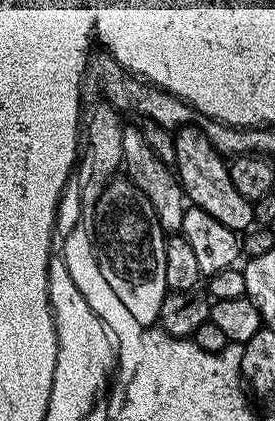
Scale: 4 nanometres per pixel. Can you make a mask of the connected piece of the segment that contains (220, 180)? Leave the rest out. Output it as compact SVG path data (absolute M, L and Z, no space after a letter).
M183 127L174 134L176 161L174 172L183 186L183 196L194 208L205 211L217 219L217 223L225 223L225 227L236 231L252 228L255 225L255 206L245 199L233 187L233 179L224 154L214 149L213 143L203 133L202 128L187 129Z

